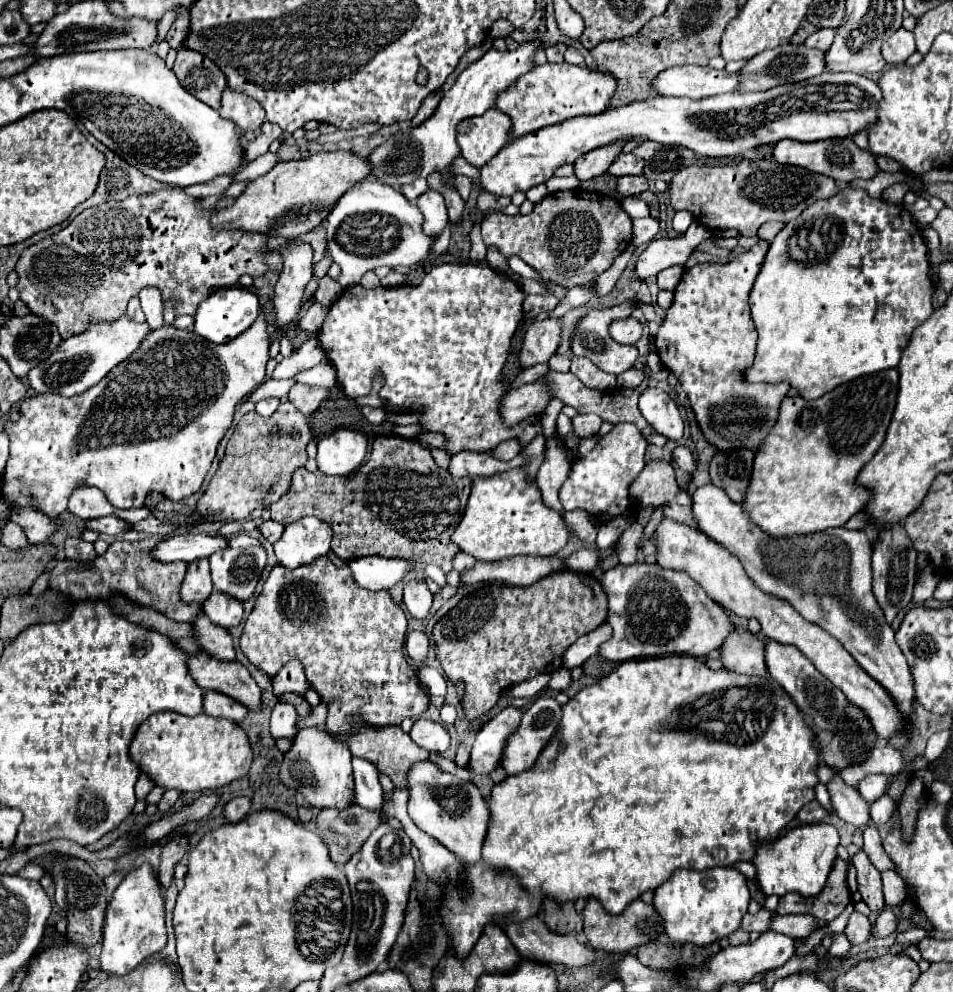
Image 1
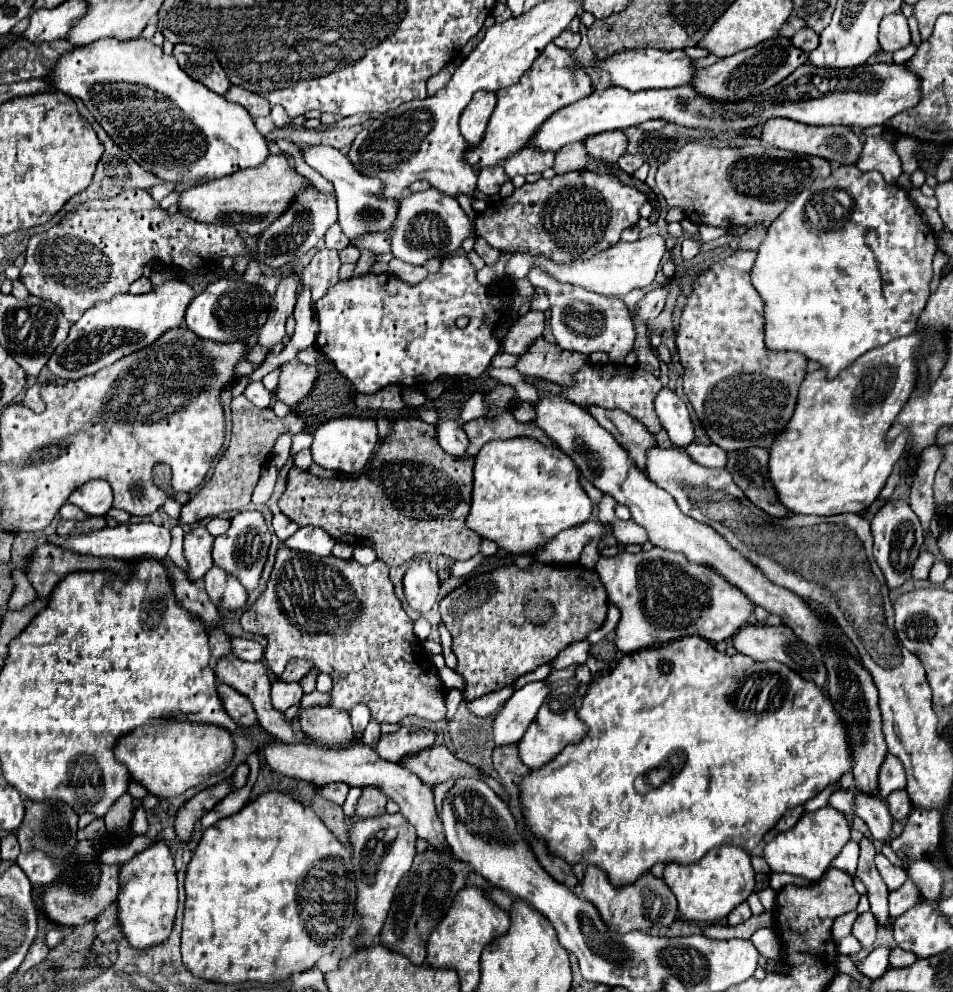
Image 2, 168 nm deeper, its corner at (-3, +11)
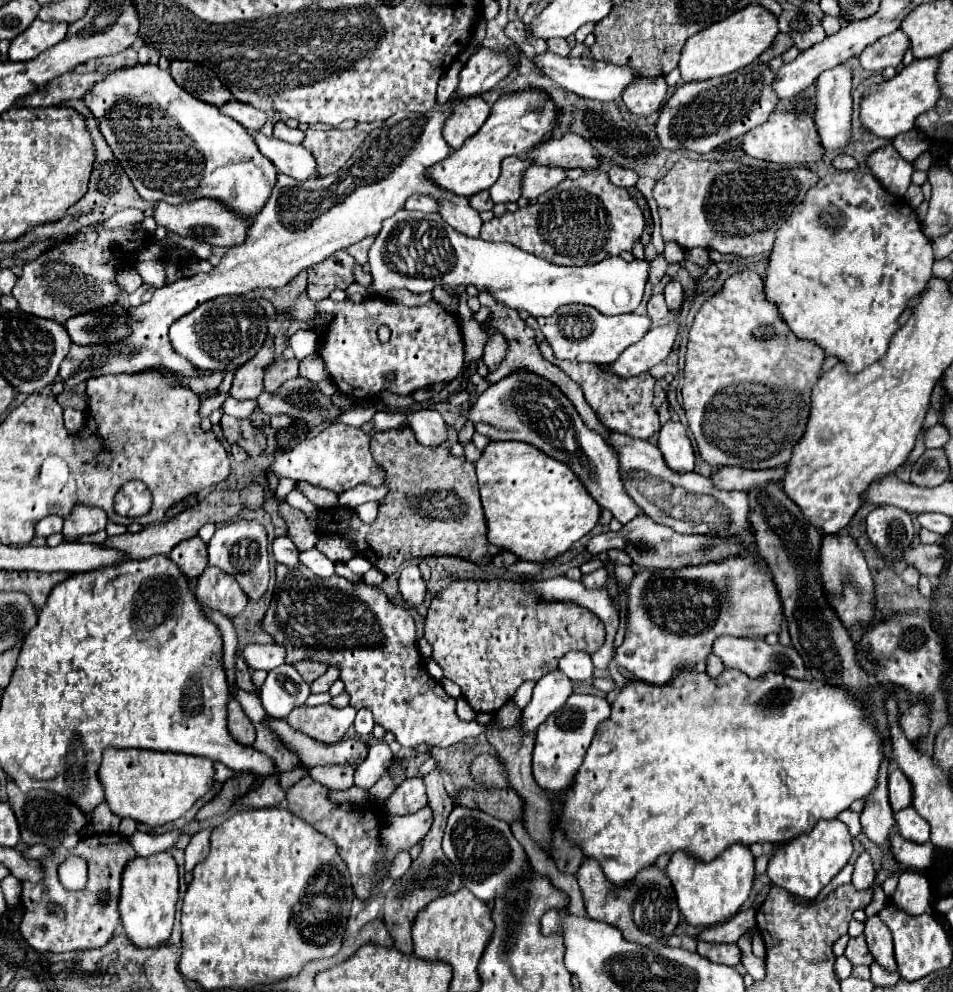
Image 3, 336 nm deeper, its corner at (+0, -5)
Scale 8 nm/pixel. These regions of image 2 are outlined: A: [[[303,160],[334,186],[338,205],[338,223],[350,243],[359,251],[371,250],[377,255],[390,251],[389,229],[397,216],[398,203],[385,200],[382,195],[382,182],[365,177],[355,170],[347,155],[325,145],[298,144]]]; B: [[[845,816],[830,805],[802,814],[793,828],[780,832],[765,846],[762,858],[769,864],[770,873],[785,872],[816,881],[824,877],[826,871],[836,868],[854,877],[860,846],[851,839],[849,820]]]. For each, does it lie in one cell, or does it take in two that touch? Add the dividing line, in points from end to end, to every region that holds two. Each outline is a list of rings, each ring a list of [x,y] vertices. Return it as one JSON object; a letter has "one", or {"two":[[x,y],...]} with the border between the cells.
{"A":{"two":[[388,233],[386,231],[364,231],[352,243]]},"B":{"two":[[850,838],[827,866],[828,869]]}}

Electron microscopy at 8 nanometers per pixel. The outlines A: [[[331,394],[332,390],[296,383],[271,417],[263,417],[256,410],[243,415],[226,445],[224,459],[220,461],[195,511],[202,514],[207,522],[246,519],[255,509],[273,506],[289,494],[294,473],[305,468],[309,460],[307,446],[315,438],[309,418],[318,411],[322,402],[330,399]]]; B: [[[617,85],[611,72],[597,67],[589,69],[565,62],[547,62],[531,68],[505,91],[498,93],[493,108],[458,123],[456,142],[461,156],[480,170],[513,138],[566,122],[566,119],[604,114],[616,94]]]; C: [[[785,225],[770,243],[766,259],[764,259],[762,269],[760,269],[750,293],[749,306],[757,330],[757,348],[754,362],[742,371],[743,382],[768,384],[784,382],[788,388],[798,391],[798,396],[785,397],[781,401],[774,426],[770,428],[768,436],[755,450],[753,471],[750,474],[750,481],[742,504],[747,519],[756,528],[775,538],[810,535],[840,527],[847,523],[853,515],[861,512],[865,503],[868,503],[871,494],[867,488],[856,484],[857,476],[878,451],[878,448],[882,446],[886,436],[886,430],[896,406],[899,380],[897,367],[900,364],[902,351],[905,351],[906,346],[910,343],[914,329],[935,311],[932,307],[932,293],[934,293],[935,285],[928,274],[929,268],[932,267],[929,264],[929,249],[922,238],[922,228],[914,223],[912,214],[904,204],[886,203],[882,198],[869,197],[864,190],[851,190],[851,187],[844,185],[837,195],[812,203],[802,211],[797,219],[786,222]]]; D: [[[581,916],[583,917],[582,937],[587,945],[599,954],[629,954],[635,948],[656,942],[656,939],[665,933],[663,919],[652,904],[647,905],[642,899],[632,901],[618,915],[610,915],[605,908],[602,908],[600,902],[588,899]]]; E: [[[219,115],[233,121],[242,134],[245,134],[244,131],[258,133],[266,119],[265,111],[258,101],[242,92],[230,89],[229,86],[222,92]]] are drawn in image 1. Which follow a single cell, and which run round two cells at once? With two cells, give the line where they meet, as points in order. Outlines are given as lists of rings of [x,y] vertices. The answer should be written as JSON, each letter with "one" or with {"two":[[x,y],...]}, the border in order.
{"A":{"two":[[286,399],[298,409],[309,417]]},"B":{"two":[[494,107],[497,107],[510,119],[510,132],[513,137]]},"C":{"two":[[896,368],[857,376],[852,380],[839,384],[817,398],[808,400],[798,396]]},"D":"one","E":"one"}

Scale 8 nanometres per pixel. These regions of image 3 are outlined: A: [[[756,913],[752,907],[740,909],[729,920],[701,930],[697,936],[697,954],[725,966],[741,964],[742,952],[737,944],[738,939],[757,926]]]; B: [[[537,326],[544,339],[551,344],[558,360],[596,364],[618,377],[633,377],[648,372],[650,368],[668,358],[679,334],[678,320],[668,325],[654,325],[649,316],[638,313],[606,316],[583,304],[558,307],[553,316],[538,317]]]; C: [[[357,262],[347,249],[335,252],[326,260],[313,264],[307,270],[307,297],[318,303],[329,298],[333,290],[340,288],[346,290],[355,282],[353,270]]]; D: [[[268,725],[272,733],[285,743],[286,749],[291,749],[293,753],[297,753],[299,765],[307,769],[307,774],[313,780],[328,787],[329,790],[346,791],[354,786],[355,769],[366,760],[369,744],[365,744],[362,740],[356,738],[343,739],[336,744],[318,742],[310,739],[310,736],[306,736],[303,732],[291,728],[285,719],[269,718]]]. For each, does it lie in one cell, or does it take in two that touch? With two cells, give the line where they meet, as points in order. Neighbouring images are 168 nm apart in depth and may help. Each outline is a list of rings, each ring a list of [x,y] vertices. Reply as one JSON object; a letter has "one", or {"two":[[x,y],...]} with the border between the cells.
{"A":{"two":[[697,941],[717,942],[736,943]]},"B":{"two":[[652,325],[643,336],[632,343],[610,363],[598,366]]},"C":"one","D":{"two":[[307,769],[331,764],[348,764],[354,769]]}}

